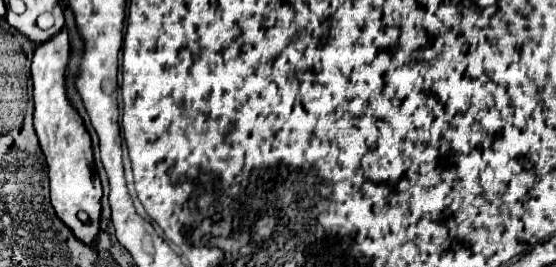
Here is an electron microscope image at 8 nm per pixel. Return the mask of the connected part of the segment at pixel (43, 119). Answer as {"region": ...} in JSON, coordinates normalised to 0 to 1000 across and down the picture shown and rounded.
{"region":[[[106,112],[88,157],[74,157],[63,180],[56,292],[59,292],[59,375],[63,375],[63,494],[70,509],[74,562],[88,622],[92,682],[92,764],[103,809],[131,861],[138,891],[156,914],[171,906],[182,809],[182,682],[167,622],[164,509],[149,464],[149,442],[121,367],[117,262],[128,210],[128,150],[121,112]]]}

